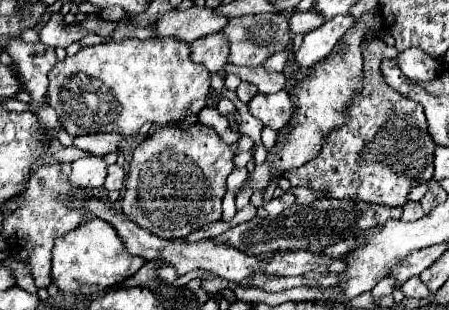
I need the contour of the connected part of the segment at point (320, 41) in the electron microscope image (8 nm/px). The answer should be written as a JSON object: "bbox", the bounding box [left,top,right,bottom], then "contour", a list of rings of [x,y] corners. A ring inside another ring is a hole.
{"bbox":[295,17,355,65],"contour":[[[335,17],[335,21],[327,21],[327,25],[321,25],[315,31],[305,33],[305,39],[295,55],[297,65],[315,65],[323,61],[335,47],[335,43],[353,27],[355,17]]]}

